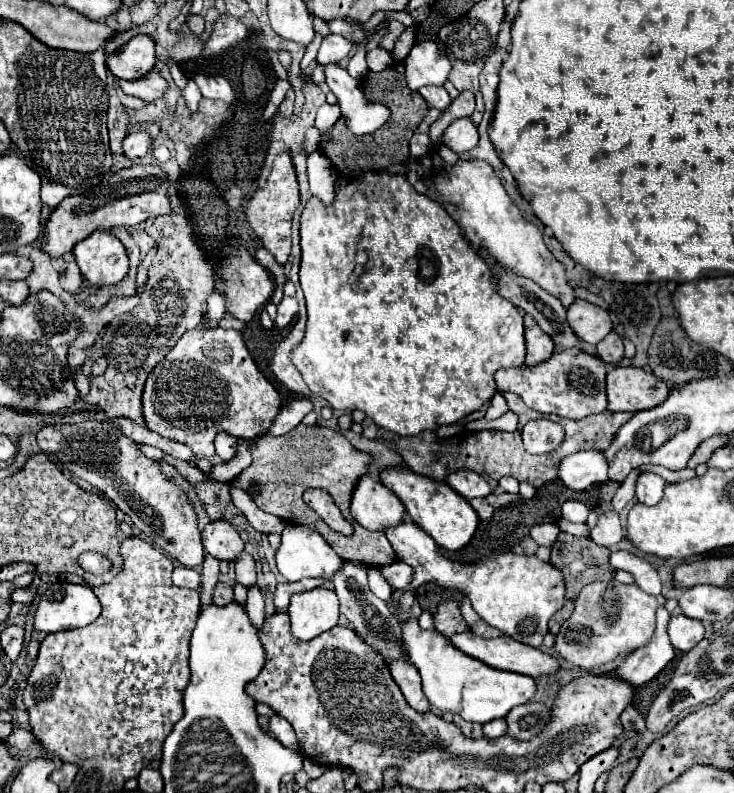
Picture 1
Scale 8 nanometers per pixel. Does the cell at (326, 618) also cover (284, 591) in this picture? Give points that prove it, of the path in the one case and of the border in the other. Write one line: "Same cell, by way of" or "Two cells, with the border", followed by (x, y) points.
Two cells, with the border (287, 611), (290, 604), (291, 596), (293, 596), (293, 594), (313, 590), (313, 588), (318, 588), (324, 586), (325, 584)

